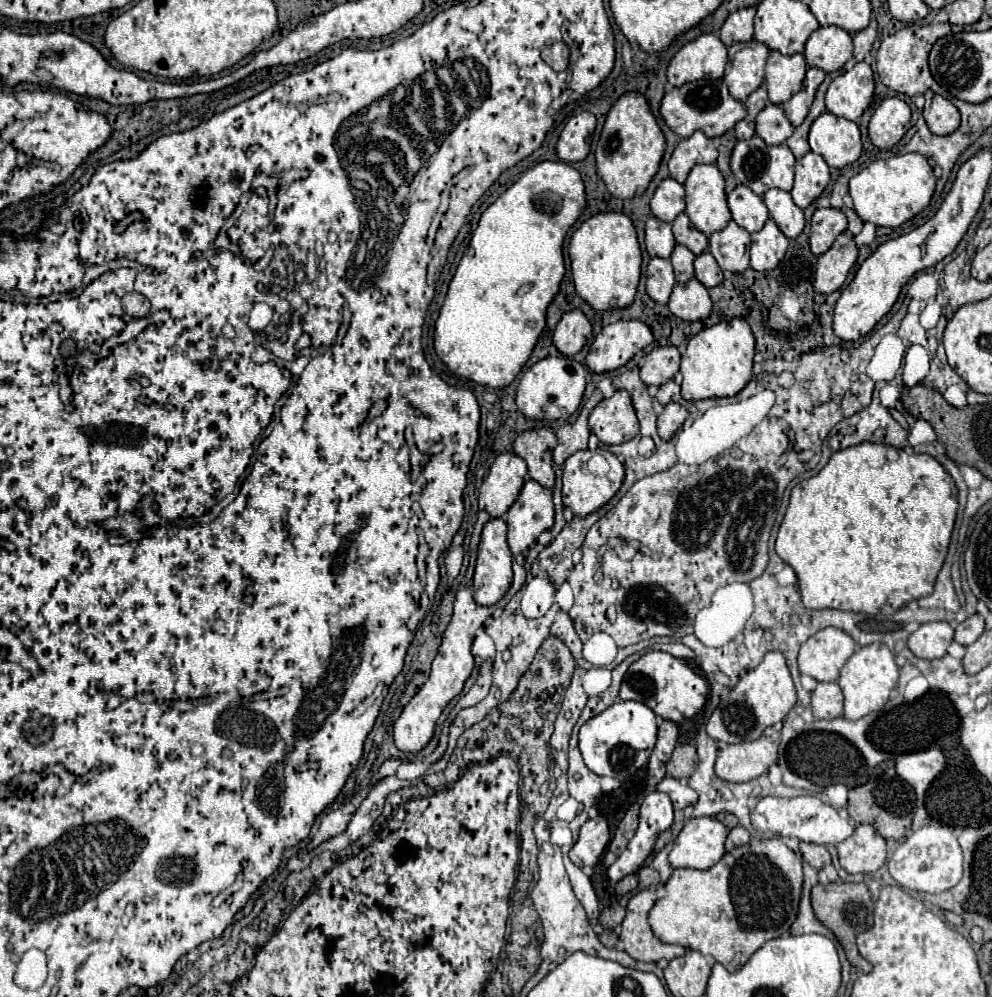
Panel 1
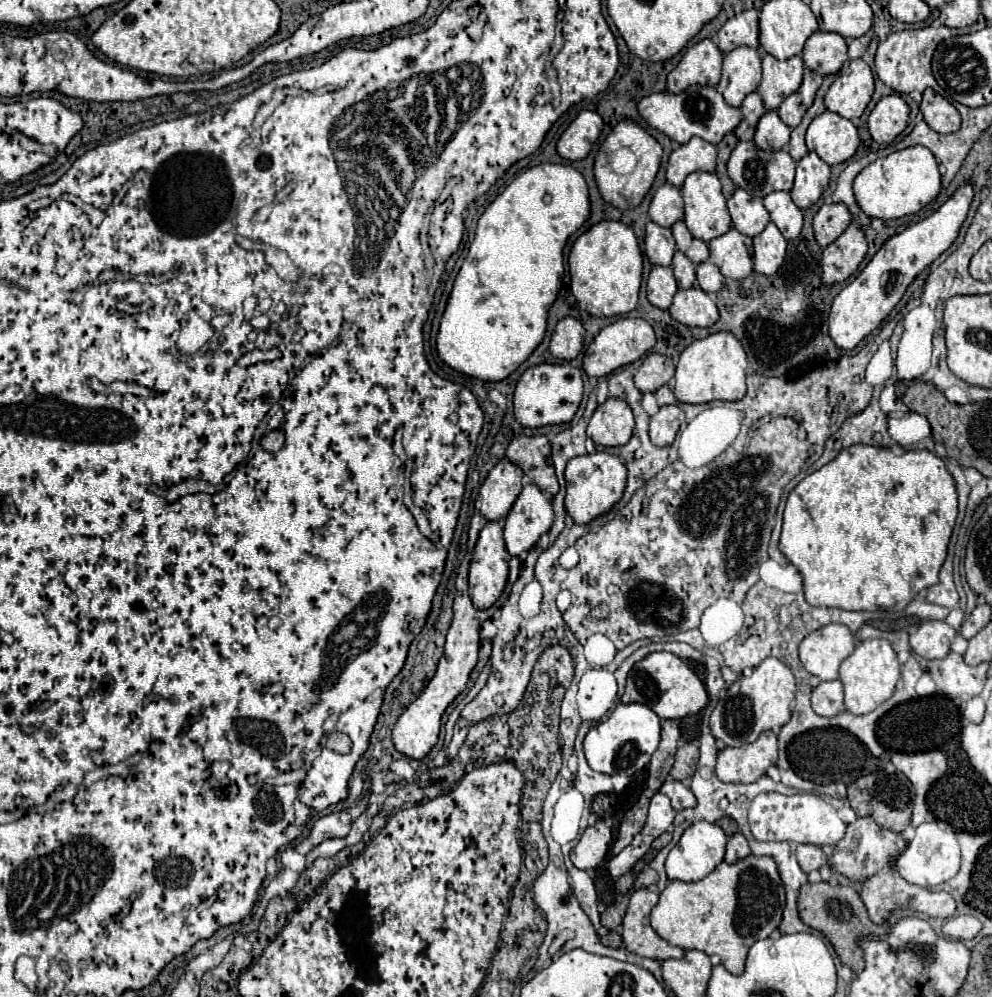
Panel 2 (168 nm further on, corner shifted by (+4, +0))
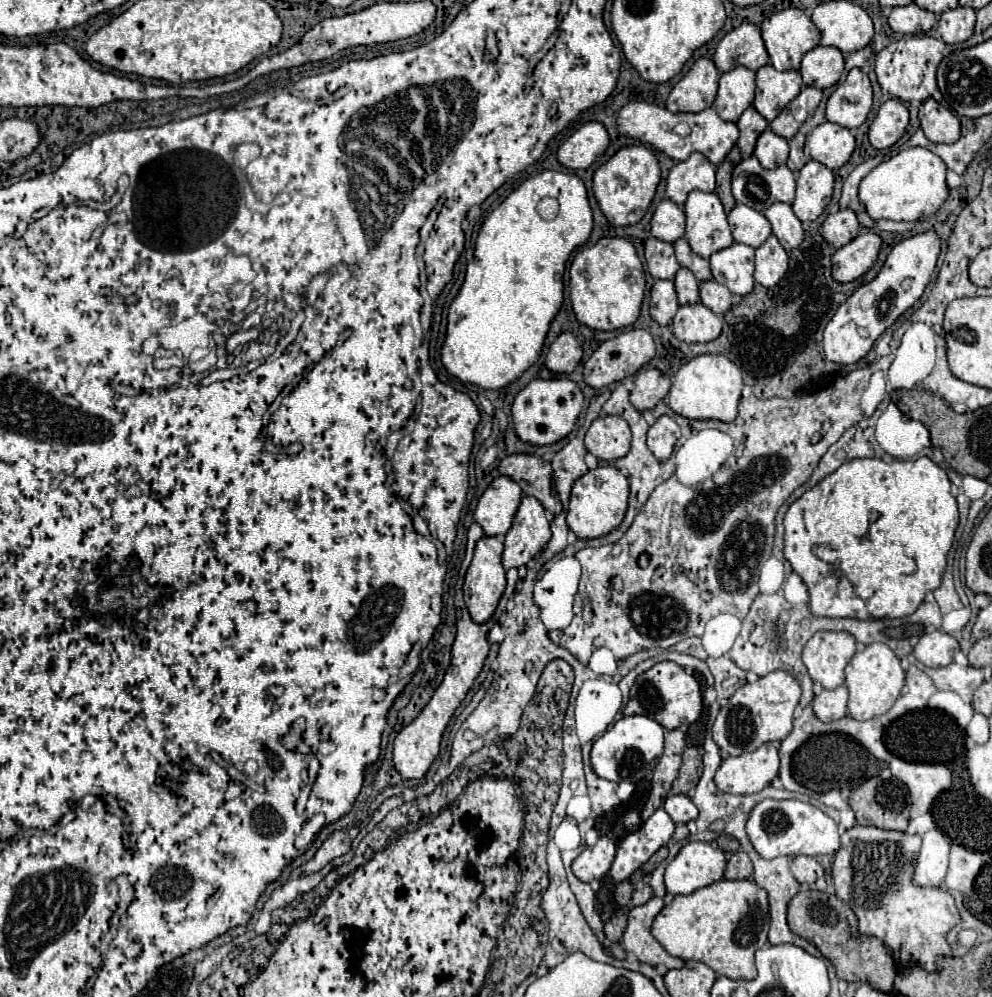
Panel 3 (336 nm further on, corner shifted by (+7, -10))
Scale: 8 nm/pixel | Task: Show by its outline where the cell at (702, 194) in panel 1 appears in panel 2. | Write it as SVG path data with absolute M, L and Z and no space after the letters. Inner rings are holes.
M692 172L684 186L684 222L694 238L710 242L732 228L732 220L722 196L722 186L712 172Z

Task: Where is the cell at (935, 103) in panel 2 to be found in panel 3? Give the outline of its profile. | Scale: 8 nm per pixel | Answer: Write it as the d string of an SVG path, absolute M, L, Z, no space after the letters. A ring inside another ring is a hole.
M929 98L921 104L919 120L921 120L921 128L923 128L925 136L931 142L951 144L951 142L957 142L961 136L959 118L951 110L947 110L939 102L935 102L933 98Z

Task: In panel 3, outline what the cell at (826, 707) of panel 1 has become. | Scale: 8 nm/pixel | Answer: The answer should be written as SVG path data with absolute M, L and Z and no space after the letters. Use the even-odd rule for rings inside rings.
M839 686L835 690L823 690L813 700L813 712L823 722L843 718L847 714L847 688Z

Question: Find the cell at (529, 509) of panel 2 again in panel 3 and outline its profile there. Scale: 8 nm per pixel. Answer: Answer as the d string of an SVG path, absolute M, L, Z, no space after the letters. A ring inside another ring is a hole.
M523 496L513 526L505 536L503 550L505 570L527 564L535 554L539 554L547 546L549 540L551 530L545 518L545 508L537 498Z

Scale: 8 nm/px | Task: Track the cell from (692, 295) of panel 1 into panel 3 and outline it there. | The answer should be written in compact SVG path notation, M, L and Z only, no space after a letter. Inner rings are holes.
M705 304L679 306L673 318L673 332L683 342L711 342L721 334L723 320Z

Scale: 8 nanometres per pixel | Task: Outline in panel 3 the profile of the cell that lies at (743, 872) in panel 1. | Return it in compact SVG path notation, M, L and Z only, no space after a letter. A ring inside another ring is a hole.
M719 880L711 886L699 888L689 896L675 896L671 904L661 910L661 916L653 922L653 936L659 944L681 960L697 960L715 970L717 976L727 976L733 980L753 980L757 976L755 950L765 946L769 930L769 904L765 890L753 880Z

